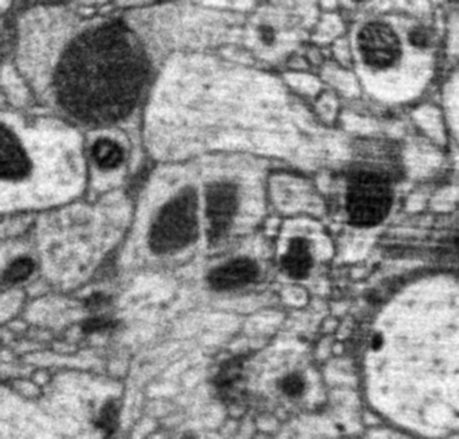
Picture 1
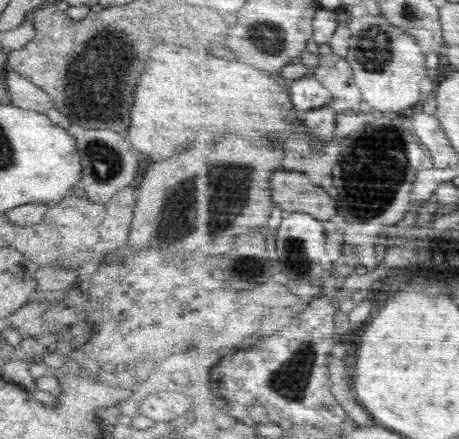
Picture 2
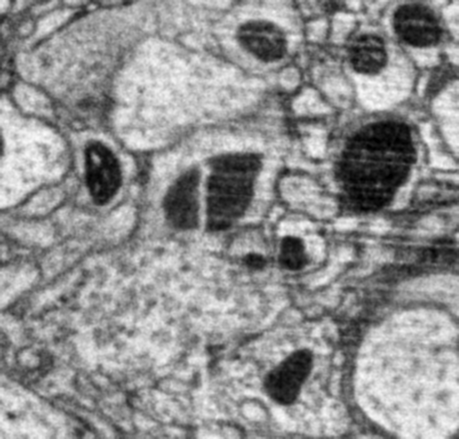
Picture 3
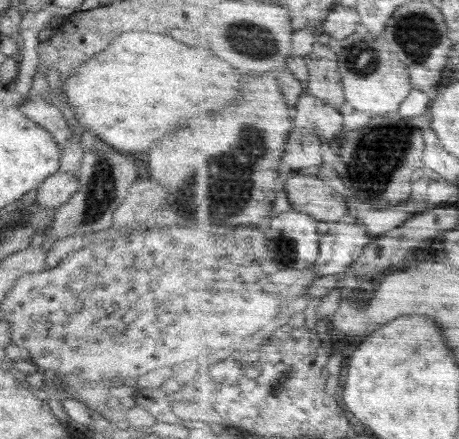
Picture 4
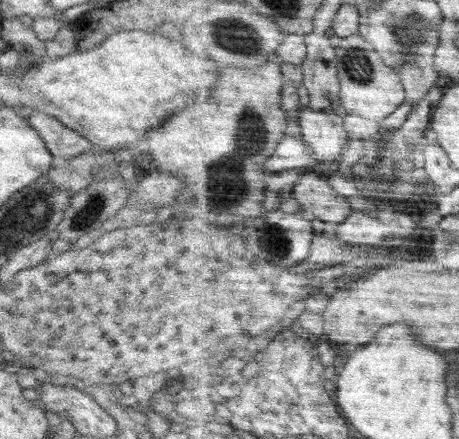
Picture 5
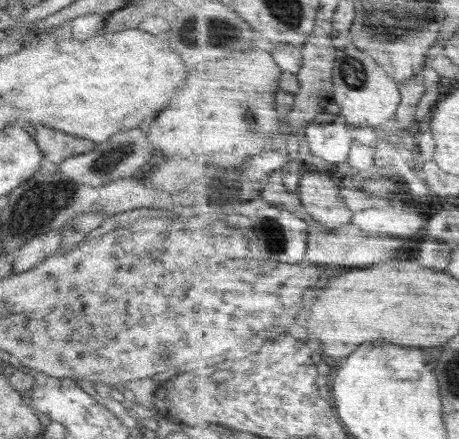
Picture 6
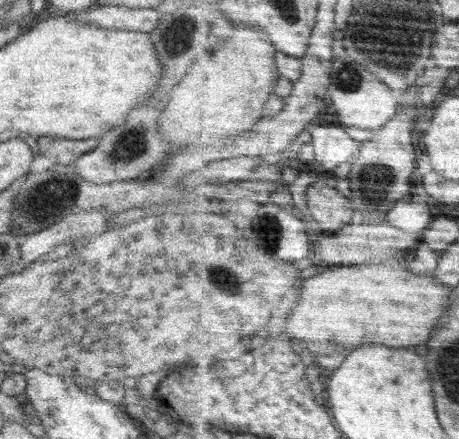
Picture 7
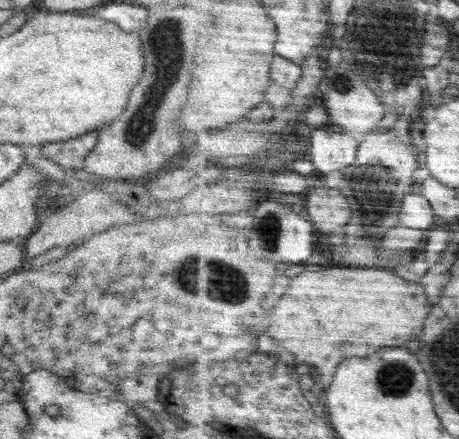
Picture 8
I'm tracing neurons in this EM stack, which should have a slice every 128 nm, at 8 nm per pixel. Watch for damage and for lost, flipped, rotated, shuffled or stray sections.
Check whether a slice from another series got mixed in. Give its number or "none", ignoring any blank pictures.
none

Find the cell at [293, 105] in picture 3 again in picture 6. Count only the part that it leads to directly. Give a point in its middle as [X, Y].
[330, 134]

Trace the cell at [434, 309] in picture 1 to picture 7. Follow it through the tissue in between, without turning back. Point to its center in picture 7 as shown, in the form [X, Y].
[384, 398]

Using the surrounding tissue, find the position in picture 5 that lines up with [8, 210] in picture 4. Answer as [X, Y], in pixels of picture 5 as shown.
[8, 210]

